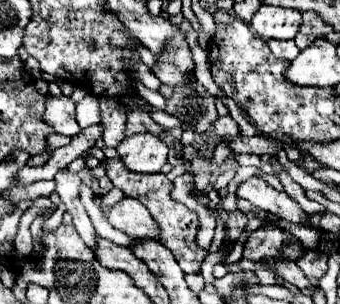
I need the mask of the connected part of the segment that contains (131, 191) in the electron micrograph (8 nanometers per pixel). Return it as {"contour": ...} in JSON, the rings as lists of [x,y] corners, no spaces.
{"contour":[[[117,158],[107,160],[107,176],[109,176],[109,180],[113,182],[115,188],[123,190],[125,196],[139,200],[149,210],[149,214],[153,214],[153,218],[157,218],[157,224],[161,226],[161,244],[167,246],[173,252],[173,256],[175,256],[177,264],[181,266],[181,270],[185,274],[199,272],[201,262],[207,256],[207,250],[199,248],[197,242],[195,242],[199,220],[197,220],[197,214],[191,212],[185,204],[181,204],[181,202],[171,198],[173,182],[163,172],[157,172],[157,174],[133,174],[133,170],[125,170],[125,164],[121,160],[117,160]]]}

